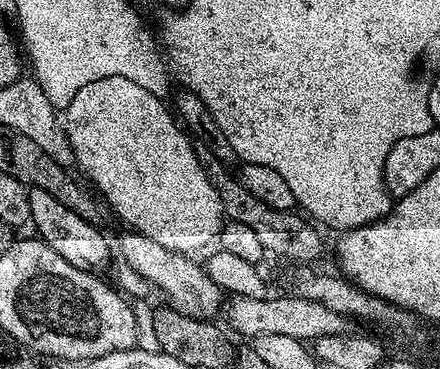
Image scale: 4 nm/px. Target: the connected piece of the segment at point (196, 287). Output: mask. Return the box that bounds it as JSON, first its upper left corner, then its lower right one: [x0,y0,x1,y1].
[121,232,223,320]

